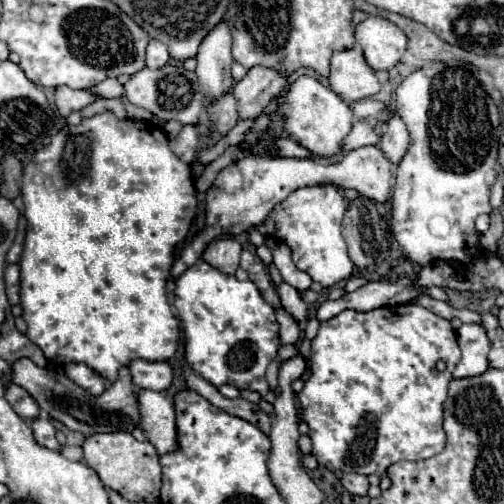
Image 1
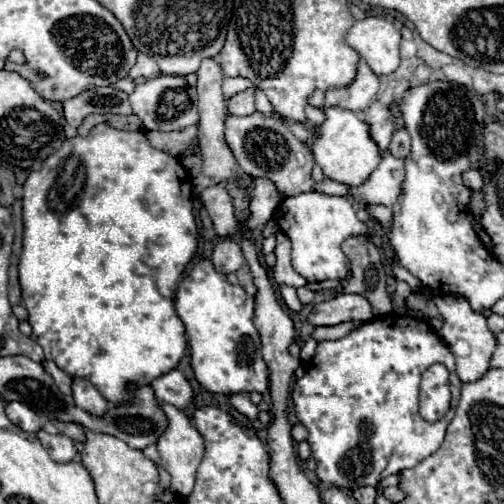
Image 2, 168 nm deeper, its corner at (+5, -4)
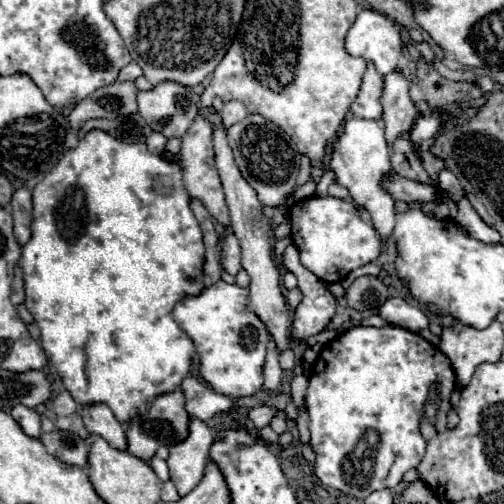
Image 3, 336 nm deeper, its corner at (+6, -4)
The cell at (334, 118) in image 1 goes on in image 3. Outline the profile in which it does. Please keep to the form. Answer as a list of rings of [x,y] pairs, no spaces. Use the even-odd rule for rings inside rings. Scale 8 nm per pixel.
[[[346,118],[342,132],[334,142],[334,150],[328,160],[328,168],[336,174],[334,182],[346,186],[352,200],[358,206],[364,206],[374,222],[374,228],[382,238],[388,238],[394,228],[394,198],[382,190],[380,180],[386,172],[392,170],[390,166],[390,148],[384,140],[384,130],[376,120],[360,120],[360,118]]]

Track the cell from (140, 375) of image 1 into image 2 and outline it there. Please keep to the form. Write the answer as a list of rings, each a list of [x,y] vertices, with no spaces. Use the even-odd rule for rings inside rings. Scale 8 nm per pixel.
[[[171,370],[169,374],[153,380],[151,386],[157,392],[157,398],[161,402],[173,404],[179,410],[185,410],[195,402],[195,392],[193,392],[189,380],[179,370]]]

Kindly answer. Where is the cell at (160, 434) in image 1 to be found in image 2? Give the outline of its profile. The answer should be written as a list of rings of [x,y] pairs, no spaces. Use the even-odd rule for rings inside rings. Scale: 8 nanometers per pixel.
[[[163,404],[163,408],[165,408],[165,414],[169,416],[169,432],[165,432],[165,436],[161,436],[161,440],[157,442],[157,450],[161,456],[159,464],[171,474],[171,492],[179,498],[187,498],[193,492],[195,472],[205,454],[203,436],[199,434],[199,430],[193,426],[191,418],[185,412],[181,412],[179,408],[173,408],[171,404]]]

